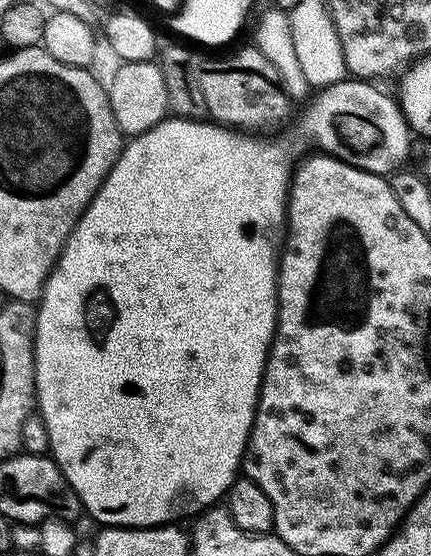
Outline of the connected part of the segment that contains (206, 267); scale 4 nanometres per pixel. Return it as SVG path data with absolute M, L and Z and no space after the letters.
M174 115L156 123L149 131L139 137L130 138L124 144L123 152L112 167L111 173L99 192L92 199L91 205L81 215L75 229L69 234L63 245L62 253L55 268L48 275L43 295L37 302L37 316L35 318L35 399L37 413L43 416L43 425L47 428L47 441L51 444L50 456L59 464L59 469L67 476L75 494L79 497L82 512L87 513L103 527L121 525L124 527L146 527L149 525L166 525L178 522L178 517L198 514L208 507L214 506L215 501L224 496L230 489L241 469L243 454L247 448L247 438L251 436L251 425L255 421L255 404L259 401L259 384L263 381L263 369L267 366L267 355L271 351L271 340L275 337L275 319L279 316L279 258L285 240L285 222L287 219L287 202L291 192L293 170L297 165L299 141L295 137L275 137L270 141L267 135L252 135L247 131L240 131L207 119L187 121L183 117Z

